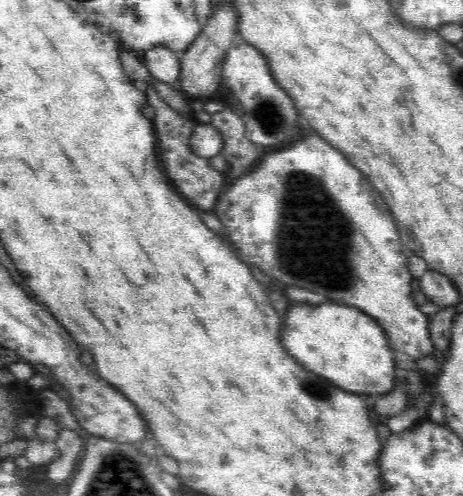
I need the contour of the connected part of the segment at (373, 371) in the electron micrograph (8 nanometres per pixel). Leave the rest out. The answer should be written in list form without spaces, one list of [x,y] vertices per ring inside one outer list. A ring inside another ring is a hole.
[[[292,304],[282,324],[282,346],[290,356],[306,362],[302,364],[306,370],[326,376],[346,392],[364,396],[384,397],[396,386],[397,353],[389,343],[387,334],[370,316],[344,304]]]

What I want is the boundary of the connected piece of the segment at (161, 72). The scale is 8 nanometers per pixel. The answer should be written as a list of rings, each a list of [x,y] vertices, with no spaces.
[[[153,45],[153,48],[141,56],[144,66],[156,80],[174,85],[180,75],[181,53],[166,48],[166,45]]]

